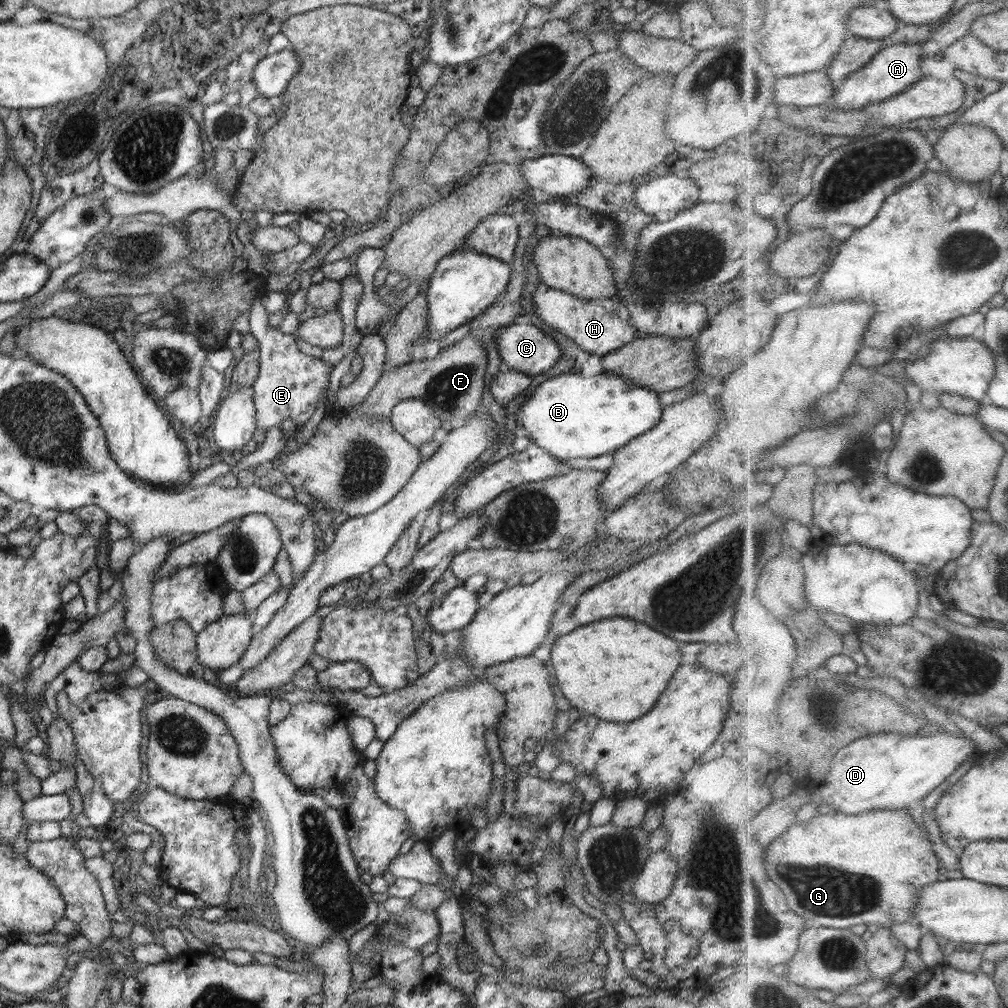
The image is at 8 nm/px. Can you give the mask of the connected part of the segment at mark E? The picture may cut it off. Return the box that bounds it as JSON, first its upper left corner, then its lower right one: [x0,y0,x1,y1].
[248,294,334,429]

